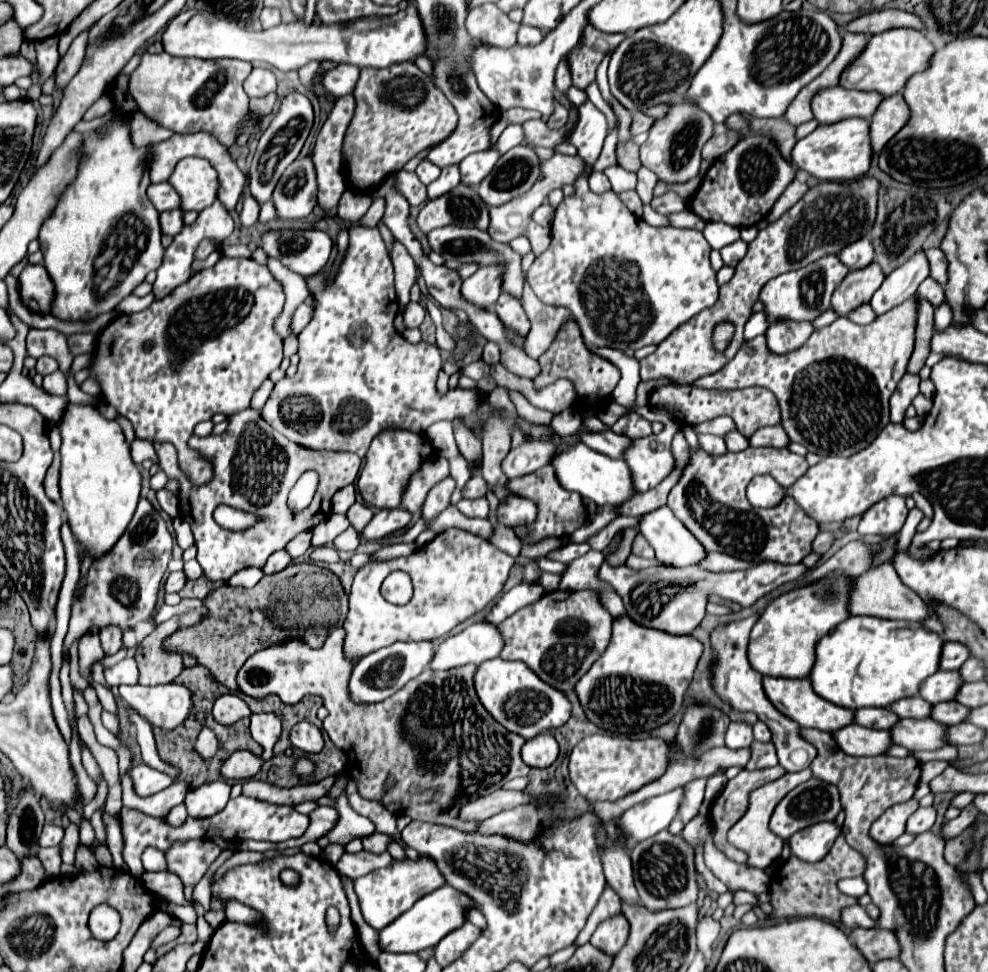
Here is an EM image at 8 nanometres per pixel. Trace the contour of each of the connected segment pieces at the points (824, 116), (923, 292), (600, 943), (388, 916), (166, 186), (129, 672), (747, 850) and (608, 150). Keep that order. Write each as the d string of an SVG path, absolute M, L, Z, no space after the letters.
M828 88L826 92L818 92L814 96L812 112L820 126L834 124L846 118L866 118L876 112L878 104L884 100L878 92L860 92L860 90L846 90L846 88Z
M926 278L926 280L920 284L918 294L920 294L922 298L930 300L930 302L934 304L934 308L944 300L944 288L942 288L940 284L936 284L936 280L930 280L930 278Z
M618 914L606 922L602 922L590 938L590 944L608 956L616 956L628 938L628 920Z
M418 856L418 860L412 860L412 858L392 860L390 866L374 870L366 876L360 876L354 882L354 890L358 894L364 920L372 928L382 930L384 926L394 922L402 912L406 912L410 906L414 906L416 900L420 900L422 896L438 890L444 884L446 884L446 878L438 870L436 862L430 856Z
M170 182L150 184L148 196L150 196L150 200L152 200L152 204L156 206L158 212L174 210L174 208L180 206L180 196L178 196L178 192L174 192L174 188L172 188Z
M132 656L124 658L120 664L116 664L110 670L104 670L104 678L108 682L110 688L114 686L122 686L122 684L138 684L138 668Z
M806 768L806 770L802 770L802 772L794 772L794 774L786 772L782 778L774 780L774 782L762 786L762 788L756 788L756 790L750 794L750 806L748 806L748 810L744 812L744 816L742 816L742 818L730 828L730 832L728 832L728 842L730 842L732 846L736 846L738 850L742 850L742 852L748 856L746 864L748 864L750 868L766 870L766 868L780 856L780 852L782 852L782 838L778 838L778 836L768 828L768 820L770 820L770 816L772 816L776 804L778 804L792 788L796 788L798 784L802 784L802 782L806 782L806 780L810 780L810 778L812 778L812 770L810 770L810 768Z
M612 130L608 136L606 136L606 140L604 140L604 148L602 148L602 152L600 152L600 156L598 156L598 160L594 162L594 166L590 168L592 172L604 172L606 168L610 168L610 166L614 166L614 164L618 164L618 156L616 156L616 130Z

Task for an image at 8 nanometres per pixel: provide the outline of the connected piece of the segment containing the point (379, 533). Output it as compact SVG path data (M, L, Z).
M380 510L372 516L370 524L366 524L366 528L362 530L362 536L366 540L380 540L386 538L392 532L398 532L402 528L406 528L412 520L412 514L406 510Z

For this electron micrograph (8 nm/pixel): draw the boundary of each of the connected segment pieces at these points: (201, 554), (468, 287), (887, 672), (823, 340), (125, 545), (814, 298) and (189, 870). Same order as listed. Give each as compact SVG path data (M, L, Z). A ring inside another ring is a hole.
M252 408L230 416L230 424L226 432L220 436L214 436L214 434L204 438L190 436L190 448L198 450L214 464L214 480L206 486L196 488L188 482L188 478L184 478L182 470L178 468L174 444L154 442L160 468L180 484L180 490L178 490L180 516L182 520L188 520L192 526L192 534L196 538L196 548L198 548L196 560L200 562L208 580L222 580L222 582L228 582L238 570L248 566L262 568L264 574L276 574L284 570L292 562L292 558L282 548L296 534L304 530L312 530L316 524L324 522L332 508L330 506L332 496L340 488L352 484L360 470L358 456L348 452L316 452L316 450L302 448L286 440L274 428L270 428L270 424L262 420L260 412ZM306 470L318 472L320 476L318 490L314 494L312 504L306 510L290 512L286 506L286 496L294 486L294 482L300 478L300 474L304 474ZM220 504L228 504L232 508L246 510L246 512L256 512L264 520L242 532L224 530L212 518L214 508Z
M490 264L490 266L478 268L462 284L464 298L478 304L480 308L492 308L502 292L504 272L506 272L506 266L502 264Z
M850 616L832 634L826 634L816 646L816 664L810 674L810 682L814 690L828 702L836 706L844 706L850 710L858 708L888 708L890 704L916 696L920 692L922 682L940 670L944 638L936 632L930 632L922 624L910 624L902 620L884 620L874 616Z
M916 296L890 312L878 316L874 322L860 326L848 318L838 318L826 328L814 330L812 336L796 350L786 354L770 352L766 336L746 340L738 354L718 372L706 374L692 382L698 388L734 390L738 384L760 384L774 392L782 412L782 428L792 442L800 442L808 452L820 456L852 456L874 442L878 432L890 422L888 400L896 390L898 382L906 374L910 354L914 350L914 320L916 320Z
M140 498L136 514L128 524L122 540L102 560L94 560L90 576L86 578L82 594L72 604L70 628L64 638L64 648L70 648L76 638L86 634L92 626L120 626L120 630L136 628L136 624L150 620L158 608L158 594L162 576L172 560L172 536L162 516L152 508L148 498Z
M828 254L828 256L822 256L822 260L816 260L800 270L794 270L770 280L770 284L766 284L766 288L762 288L760 292L760 300L766 306L768 320L770 322L778 318L814 320L818 314L830 308L830 296L834 288L844 280L846 274L848 274L848 268L838 260L838 256Z
M190 840L190 844L174 844L166 852L168 870L184 882L184 894L190 898L194 884L200 882L208 866L218 858L222 848L212 840Z

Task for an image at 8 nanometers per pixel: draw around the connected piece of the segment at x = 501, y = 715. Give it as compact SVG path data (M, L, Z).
M504 658L488 660L482 666L478 666L474 686L484 708L492 712L492 716L502 726L506 726L510 732L524 736L526 740L538 736L540 732L548 732L562 726L564 722L568 722L572 714L572 704L566 698L566 694L540 680L522 662L506 662Z

